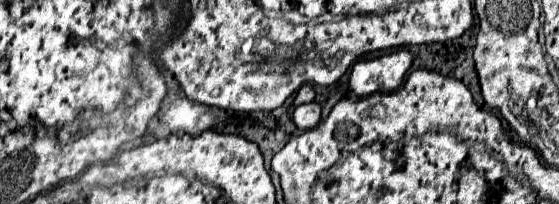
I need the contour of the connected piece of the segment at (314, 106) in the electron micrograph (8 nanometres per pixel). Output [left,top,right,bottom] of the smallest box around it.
[293,102,321,130]

